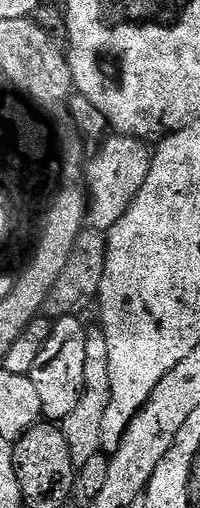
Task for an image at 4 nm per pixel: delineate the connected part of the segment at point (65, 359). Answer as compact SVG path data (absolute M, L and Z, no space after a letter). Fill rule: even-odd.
M77 316L56 319L47 344L43 344L43 352L39 352L35 368L31 368L29 373L29 379L39 391L41 413L54 424L64 423L66 418L70 418L80 408L87 389L85 373L89 330L81 321Z

